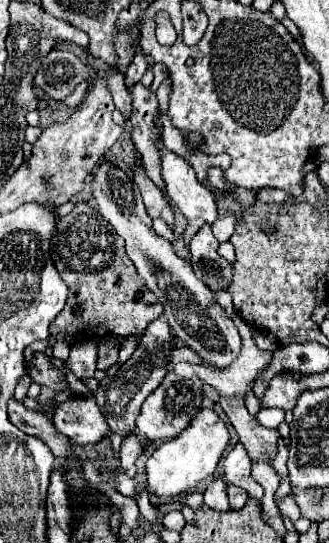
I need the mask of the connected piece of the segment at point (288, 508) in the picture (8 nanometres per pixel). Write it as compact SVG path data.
M290 492L286 498L276 500L276 506L278 506L278 510L280 510L284 516L288 516L292 522L296 522L296 520L300 518L300 510L298 510L296 500L292 500L292 492Z

